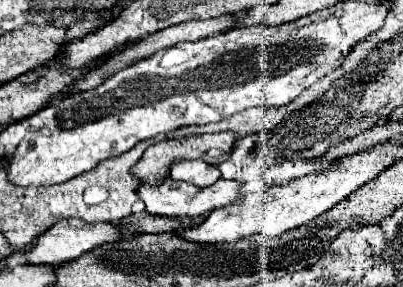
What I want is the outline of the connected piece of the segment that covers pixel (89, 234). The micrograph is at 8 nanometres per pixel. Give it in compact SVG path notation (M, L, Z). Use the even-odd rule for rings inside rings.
M77 218L61 220L47 228L45 232L41 232L39 236L35 236L33 244L25 250L25 264L63 264L95 246L101 246L105 242L117 242L121 238L123 234L119 224L85 224L83 220Z

